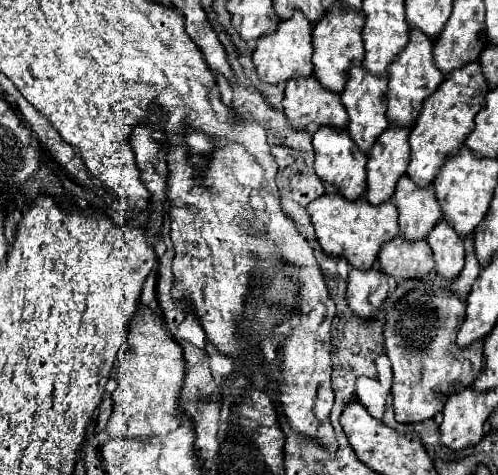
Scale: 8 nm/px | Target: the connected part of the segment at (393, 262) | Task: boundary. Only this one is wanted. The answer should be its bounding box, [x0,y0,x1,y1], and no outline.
[379,235,435,281]

